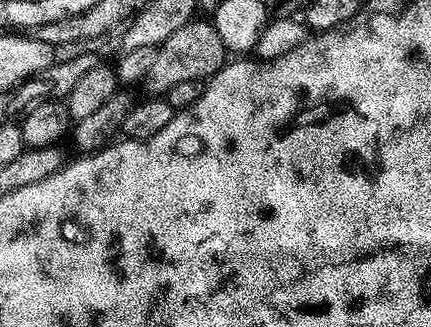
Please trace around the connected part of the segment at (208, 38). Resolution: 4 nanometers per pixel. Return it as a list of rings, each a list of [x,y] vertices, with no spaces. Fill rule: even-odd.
[[[192,18],[179,30],[165,38],[163,44],[155,48],[153,66],[147,68],[145,83],[152,97],[162,97],[173,86],[181,82],[193,82],[194,80],[206,81],[208,78],[220,72],[223,65],[228,63],[229,53],[221,42],[221,34],[217,34],[214,23],[207,24],[199,18]]]

